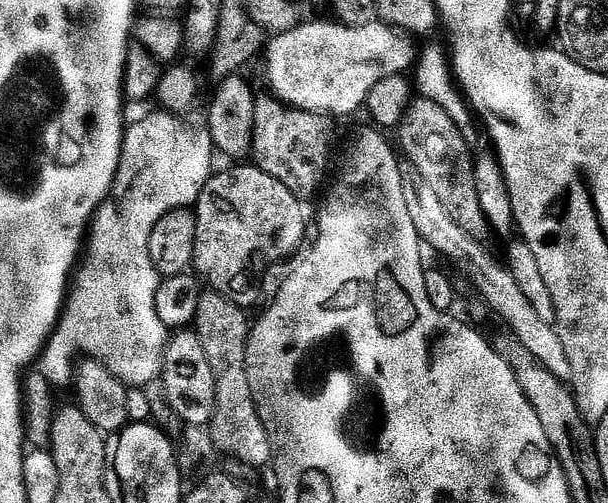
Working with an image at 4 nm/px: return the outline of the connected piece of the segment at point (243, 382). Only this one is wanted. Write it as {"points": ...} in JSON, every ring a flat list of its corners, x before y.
{"points":[[204,289,195,303,193,329,205,348,205,357,215,367,219,380,219,414,216,415,215,437,220,455,228,454,247,466,263,466,272,461,271,437,255,407,253,388,247,372,247,341,251,335,252,323,247,322,247,310,233,304,230,298,218,290]]}

